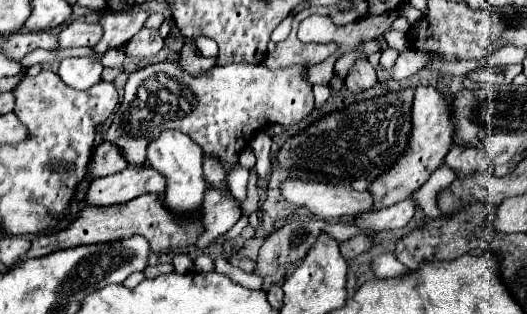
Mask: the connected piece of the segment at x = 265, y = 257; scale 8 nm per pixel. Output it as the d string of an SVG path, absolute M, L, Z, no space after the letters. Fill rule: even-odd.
M295 219L295 221L287 223L287 225L283 225L279 231L269 235L269 239L263 243L263 247L259 251L259 259L257 259L257 269L255 271L259 275L271 275L283 263L301 261L307 255L307 251L315 245L315 241L317 241L317 237L321 233L327 233L327 235L331 235L331 237L335 237L335 239L339 239L341 242L349 239L349 237L353 237L353 235L365 234L369 237L374 235L367 229L359 229L355 225L351 225L351 223L329 223L329 221L323 221L323 219L309 219L309 221Z

